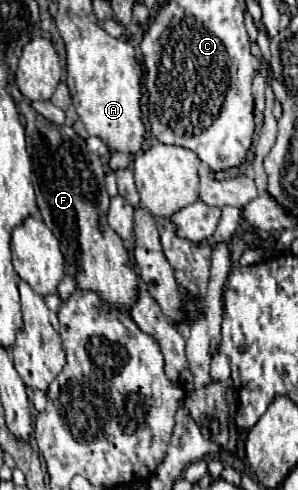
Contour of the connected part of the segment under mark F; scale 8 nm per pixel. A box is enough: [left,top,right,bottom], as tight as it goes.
[18,101,140,311]

